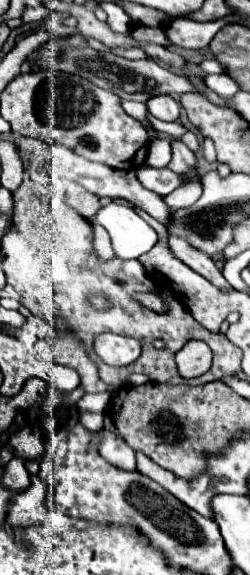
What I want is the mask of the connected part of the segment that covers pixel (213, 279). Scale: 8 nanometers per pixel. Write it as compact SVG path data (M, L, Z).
M170 235L170 241L168 241L170 249L174 251L174 255L178 255L178 259L188 265L192 271L196 271L198 275L202 275L204 279L208 279L210 283L214 283L218 289L222 291L232 291L232 285L224 279L224 275L220 273L220 269L216 267L216 263L202 251L190 247L184 239L178 239L174 235Z

